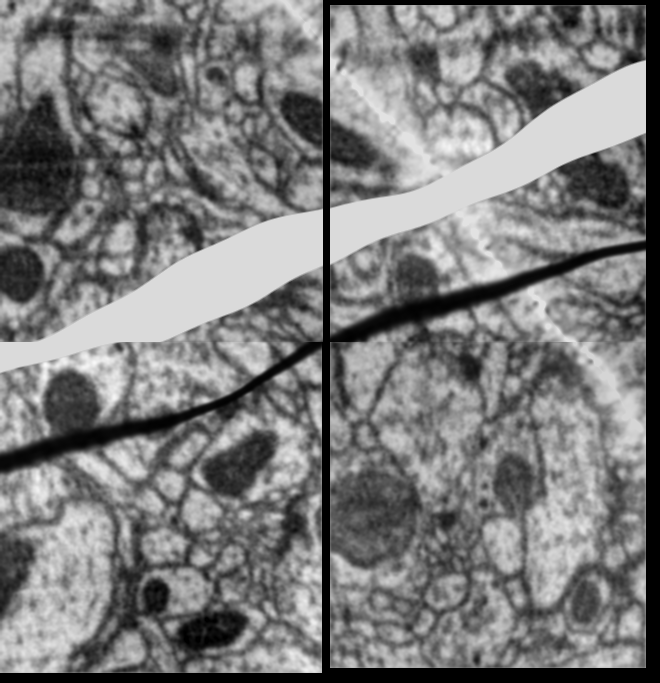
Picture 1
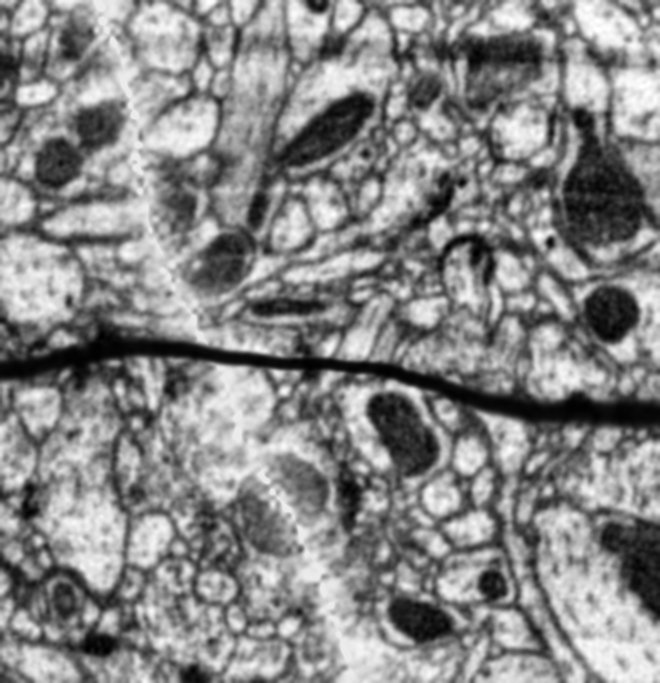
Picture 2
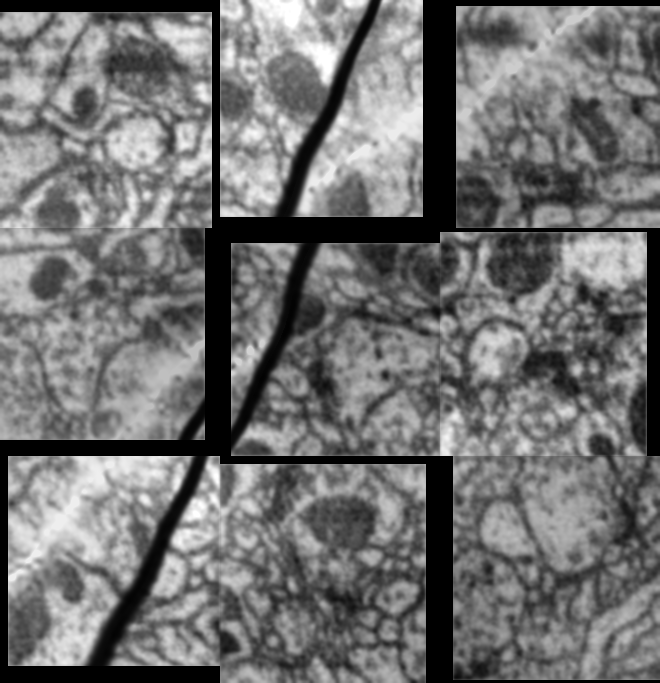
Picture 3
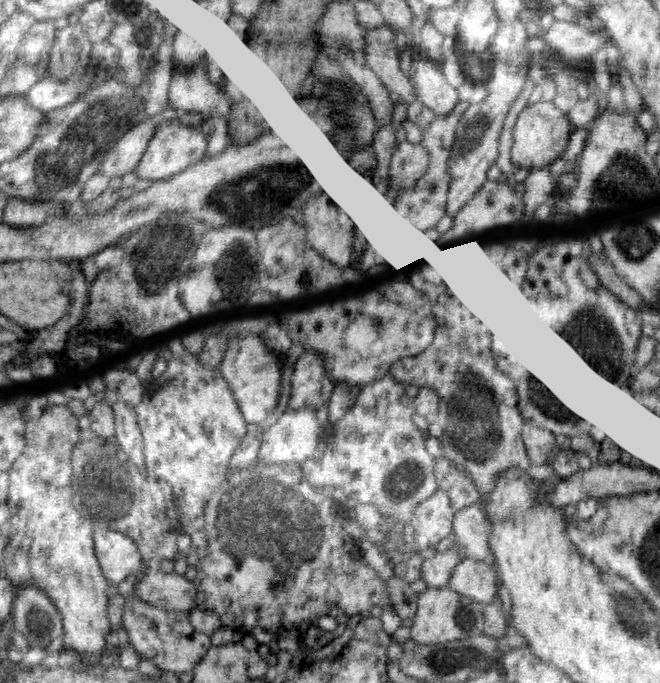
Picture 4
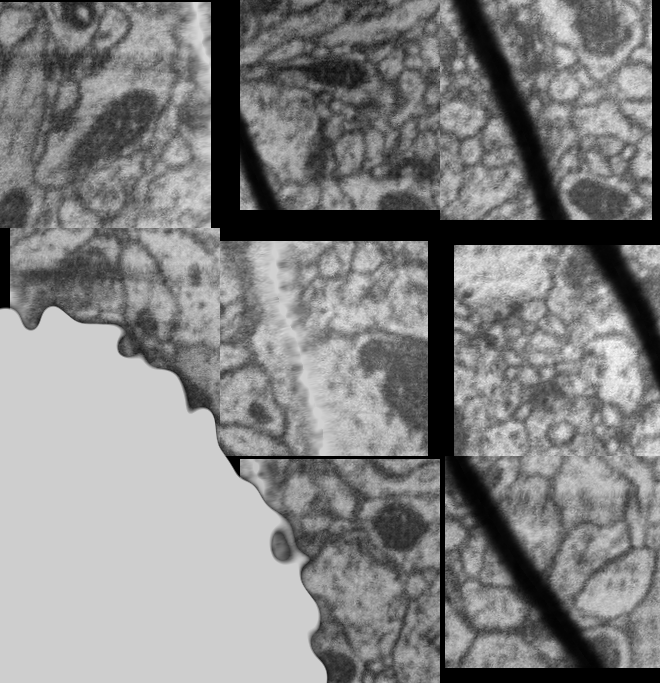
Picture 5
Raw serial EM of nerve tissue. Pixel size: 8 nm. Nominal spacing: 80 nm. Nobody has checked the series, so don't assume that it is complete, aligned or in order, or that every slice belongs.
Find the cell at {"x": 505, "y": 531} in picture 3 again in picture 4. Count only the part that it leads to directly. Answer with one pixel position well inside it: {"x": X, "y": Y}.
{"x": 118, "y": 556}

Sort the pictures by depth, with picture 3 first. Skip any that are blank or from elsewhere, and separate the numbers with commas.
3, 5, 2, 1, 4

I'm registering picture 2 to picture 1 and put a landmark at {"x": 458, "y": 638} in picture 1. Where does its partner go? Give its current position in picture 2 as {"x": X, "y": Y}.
{"x": 197, "y": 632}

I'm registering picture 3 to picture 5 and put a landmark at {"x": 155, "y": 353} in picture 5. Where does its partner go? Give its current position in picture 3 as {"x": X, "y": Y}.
{"x": 73, "y": 145}

